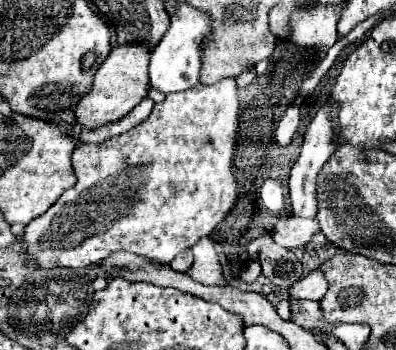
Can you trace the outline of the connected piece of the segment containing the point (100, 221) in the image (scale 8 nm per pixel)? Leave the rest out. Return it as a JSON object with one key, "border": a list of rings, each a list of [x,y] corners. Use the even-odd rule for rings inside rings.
{"border":[[[225,78],[219,80],[217,84],[197,84],[185,92],[175,92],[175,94],[167,94],[165,102],[155,104],[153,112],[135,128],[127,130],[125,134],[113,136],[101,144],[81,144],[75,148],[73,152],[73,170],[77,176],[77,184],[71,190],[65,190],[61,194],[61,198],[53,204],[53,208],[49,208],[45,214],[41,214],[39,218],[31,220],[25,226],[23,232],[23,244],[25,244],[25,256],[29,264],[35,264],[39,268],[87,268],[87,266],[97,266],[101,264],[105,258],[109,258],[113,252],[125,250],[125,252],[133,252],[137,256],[143,256],[151,262],[157,264],[169,264],[181,250],[191,248],[201,236],[209,236],[211,230],[225,220],[225,216],[229,214],[229,210],[233,208],[235,200],[237,200],[237,182],[235,182],[235,174],[233,174],[233,162],[235,158],[239,158],[239,148],[241,148],[241,138],[239,138],[239,100],[237,100],[237,86],[235,86],[235,78]]]}

